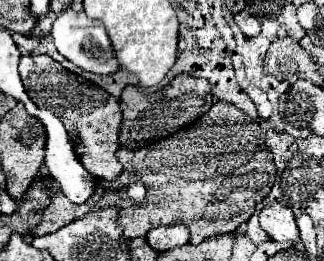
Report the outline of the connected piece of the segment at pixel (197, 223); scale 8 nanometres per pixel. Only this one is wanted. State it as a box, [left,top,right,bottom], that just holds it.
[33,102,271,244]

